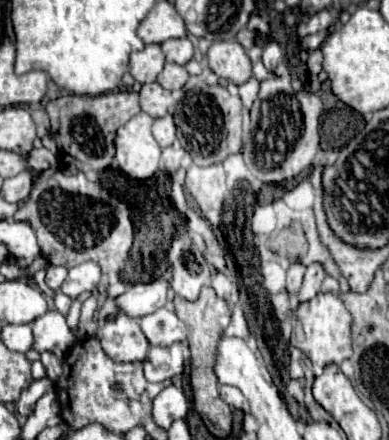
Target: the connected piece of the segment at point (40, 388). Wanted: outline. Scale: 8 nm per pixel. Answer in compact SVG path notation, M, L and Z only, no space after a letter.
M48 377L40 379L40 381L32 381L32 385L22 391L22 395L20 395L18 403L16 403L18 413L24 415L24 417L28 417L28 415L34 411L36 401L38 401L50 387L52 387L52 385L50 385L50 379L48 379Z

